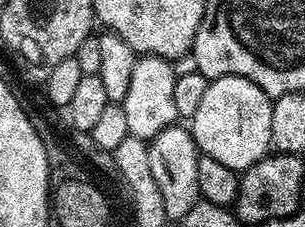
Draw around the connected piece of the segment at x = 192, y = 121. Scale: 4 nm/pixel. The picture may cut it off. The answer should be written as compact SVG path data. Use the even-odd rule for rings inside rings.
M222 76L210 81L204 96L201 97L197 114L193 114L189 118L189 127L191 129L191 136L195 139L195 145L199 147L202 155L221 162L221 166L229 166L229 170L233 170L237 174L243 173L246 168L261 162L261 158L265 158L272 151L272 103L272 97L267 96L265 90L261 90L261 86L257 86L240 76Z

